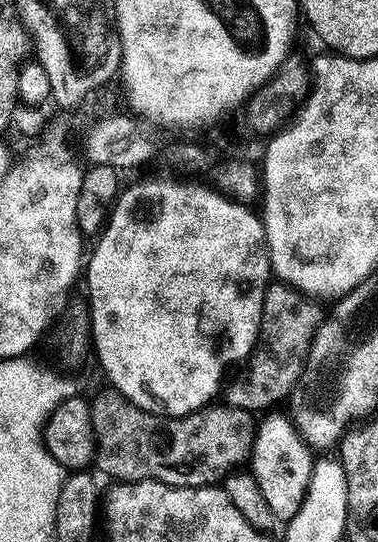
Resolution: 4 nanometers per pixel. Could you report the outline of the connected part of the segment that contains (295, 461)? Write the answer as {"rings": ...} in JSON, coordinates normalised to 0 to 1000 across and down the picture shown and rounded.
{"rings":[[[743,755],[714,756],[683,779],[664,841],[664,875],[696,908],[725,959],[762,961],[780,954],[780,946],[791,946],[791,935],[817,906],[831,852],[831,827],[807,815],[757,760],[751,766]]]}

